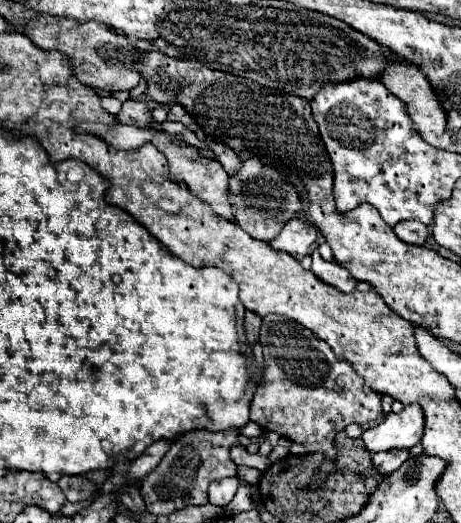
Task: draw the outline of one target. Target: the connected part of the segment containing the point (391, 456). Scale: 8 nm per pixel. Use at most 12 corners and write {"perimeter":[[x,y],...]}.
{"perimeter":[[409,449],[373,453],[375,467],[385,475],[409,459]]}

